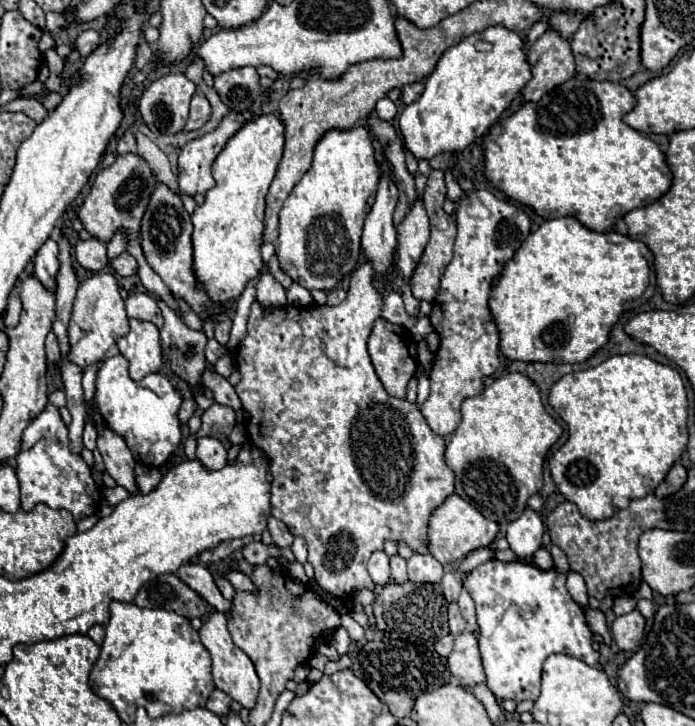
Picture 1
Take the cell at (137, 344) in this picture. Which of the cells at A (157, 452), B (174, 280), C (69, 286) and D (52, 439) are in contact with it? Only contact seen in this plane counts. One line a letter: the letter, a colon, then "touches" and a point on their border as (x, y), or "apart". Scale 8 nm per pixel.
A: touches (128, 365)
B: apart
C: apart
D: apart

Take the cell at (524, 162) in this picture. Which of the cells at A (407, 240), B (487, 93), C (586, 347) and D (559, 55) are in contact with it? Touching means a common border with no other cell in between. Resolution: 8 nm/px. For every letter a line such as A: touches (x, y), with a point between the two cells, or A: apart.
A: apart
B: touches (489, 129)
C: touches (580, 223)
D: touches (551, 89)

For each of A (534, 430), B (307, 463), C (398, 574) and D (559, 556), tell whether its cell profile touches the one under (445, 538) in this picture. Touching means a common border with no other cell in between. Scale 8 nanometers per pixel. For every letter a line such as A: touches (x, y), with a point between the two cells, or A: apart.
A: touches (478, 511)
B: touches (431, 517)
C: apart
D: apart

